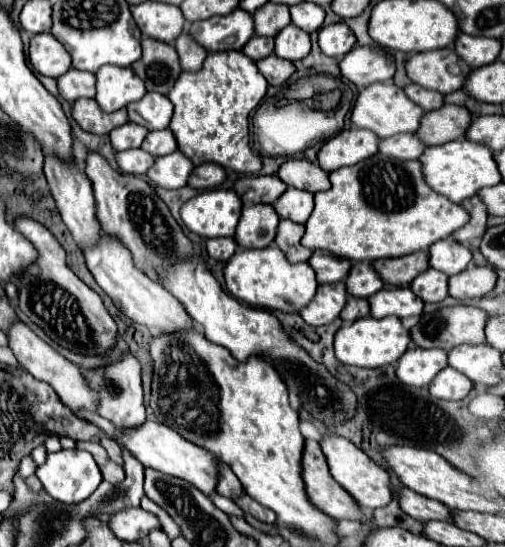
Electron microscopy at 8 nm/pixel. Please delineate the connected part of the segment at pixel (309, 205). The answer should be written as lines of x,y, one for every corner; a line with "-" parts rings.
288,187
286,193
276,201
276,211
282,219
294,223
306,223
314,209
314,195
310,191

